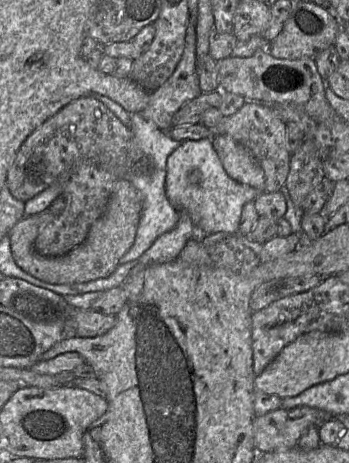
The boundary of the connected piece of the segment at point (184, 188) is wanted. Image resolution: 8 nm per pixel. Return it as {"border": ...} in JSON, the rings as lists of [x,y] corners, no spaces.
{"border":[[[211,137],[181,142],[167,159],[165,187],[170,203],[187,214],[207,235],[237,233],[244,205],[255,201],[260,193],[229,177],[212,145]]]}

